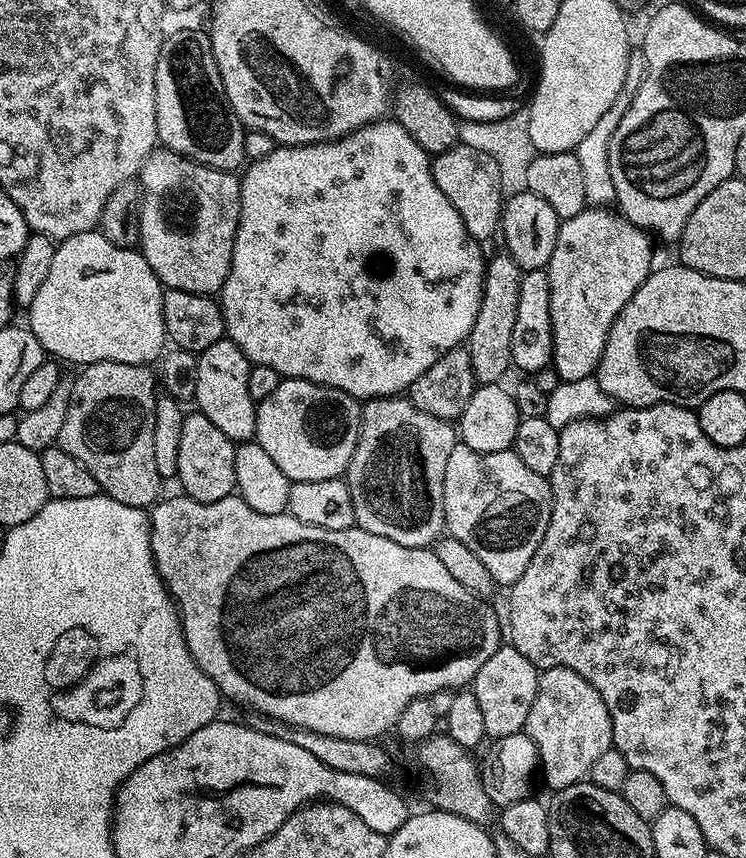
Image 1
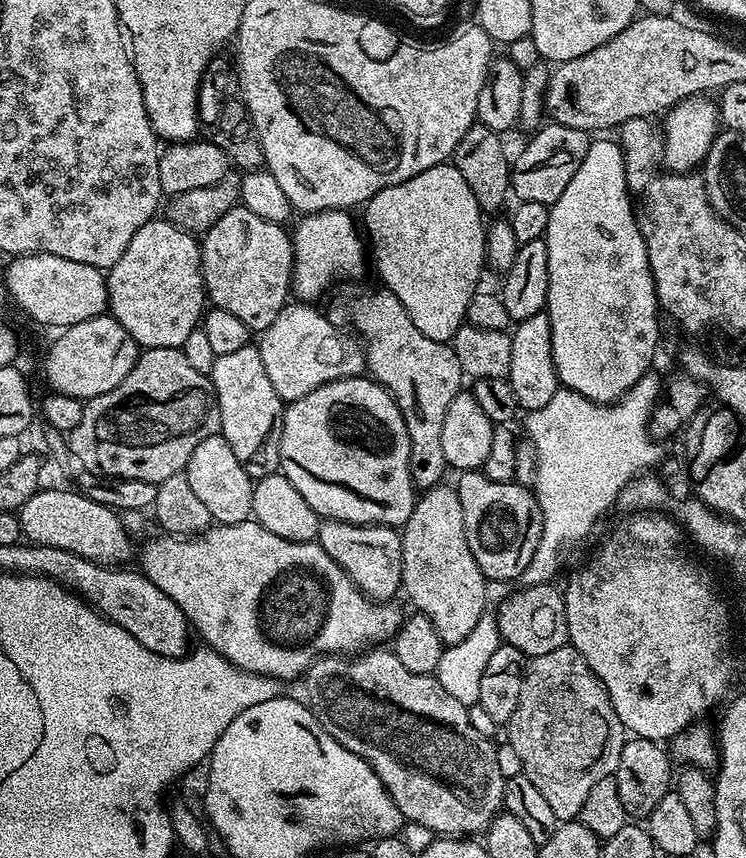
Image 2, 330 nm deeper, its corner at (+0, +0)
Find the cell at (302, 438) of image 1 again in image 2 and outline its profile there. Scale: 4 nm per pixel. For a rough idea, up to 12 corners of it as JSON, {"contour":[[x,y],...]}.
{"contour":[[361,374],[284,409],[279,471],[324,520],[418,499],[394,398]]}

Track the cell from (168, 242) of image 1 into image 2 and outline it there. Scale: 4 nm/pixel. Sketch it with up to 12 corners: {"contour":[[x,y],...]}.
{"contour":[[243,206],[200,240],[207,299],[262,333],[289,303],[292,238]]}

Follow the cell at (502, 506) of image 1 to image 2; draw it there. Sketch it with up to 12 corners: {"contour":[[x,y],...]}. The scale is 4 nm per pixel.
{"contour":[[459,473],[470,554],[519,581],[542,530],[535,491]]}

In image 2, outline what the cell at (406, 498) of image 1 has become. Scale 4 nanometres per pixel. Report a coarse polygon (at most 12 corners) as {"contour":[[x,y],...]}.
{"contour":[[386,287],[344,312],[366,372],[410,434],[417,489],[445,479],[442,422],[462,391],[451,343],[426,338]]}

